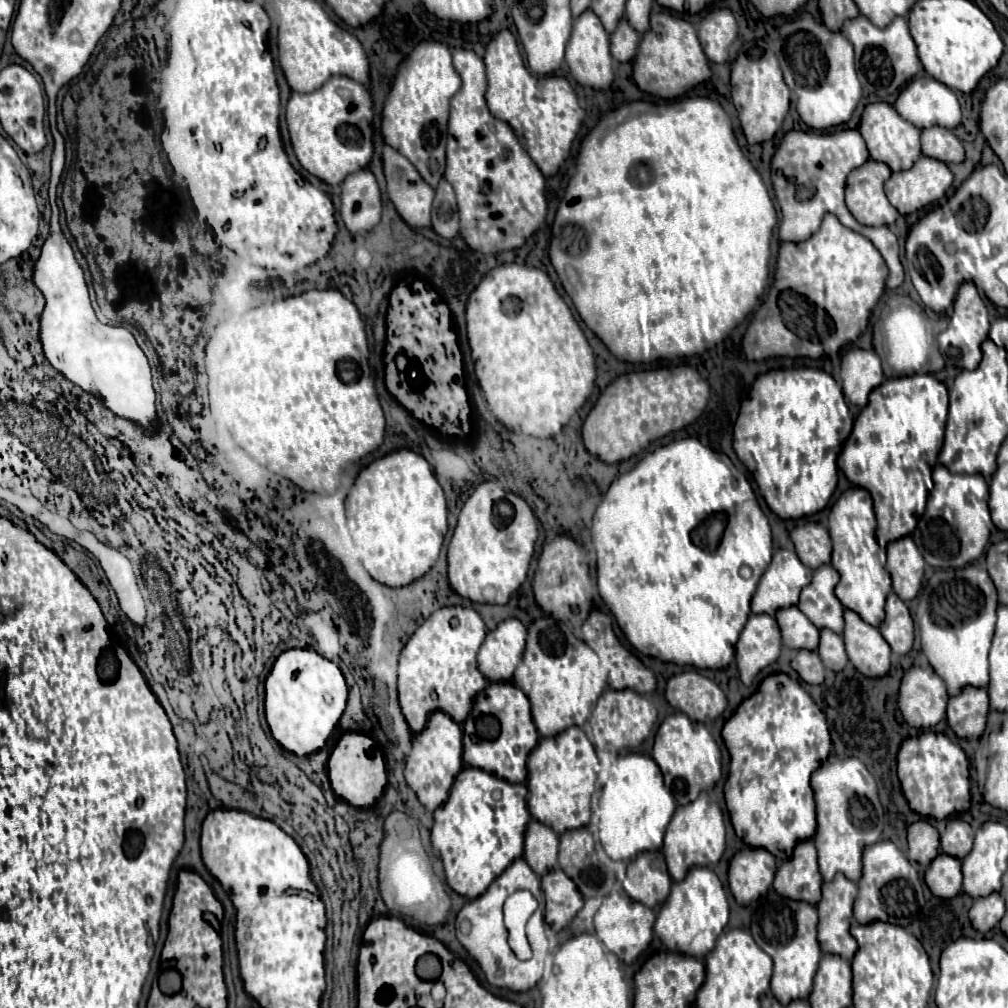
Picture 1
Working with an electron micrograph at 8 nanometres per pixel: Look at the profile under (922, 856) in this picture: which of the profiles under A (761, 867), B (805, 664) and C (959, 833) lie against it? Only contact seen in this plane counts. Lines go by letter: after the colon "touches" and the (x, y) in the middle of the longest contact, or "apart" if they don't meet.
A: apart
B: apart
C: touches (939, 843)

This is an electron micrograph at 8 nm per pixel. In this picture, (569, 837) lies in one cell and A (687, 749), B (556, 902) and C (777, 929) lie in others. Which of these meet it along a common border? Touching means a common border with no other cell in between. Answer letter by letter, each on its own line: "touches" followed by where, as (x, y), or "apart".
A: apart
B: touches (570, 878)
C: apart

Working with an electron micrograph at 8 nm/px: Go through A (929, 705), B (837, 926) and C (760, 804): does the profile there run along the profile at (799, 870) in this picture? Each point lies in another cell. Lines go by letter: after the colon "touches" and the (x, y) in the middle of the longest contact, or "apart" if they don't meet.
A: apart
B: touches (821, 893)
C: touches (793, 848)

